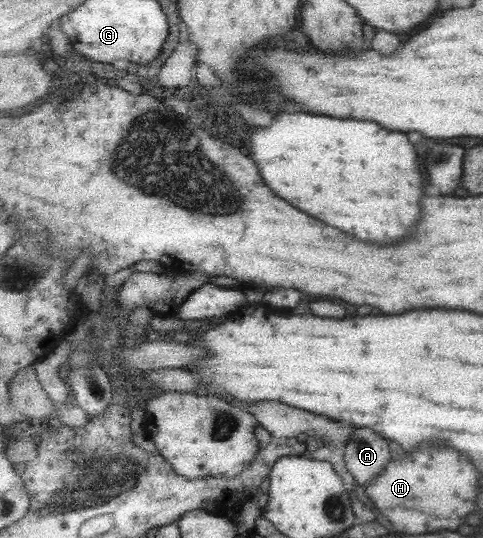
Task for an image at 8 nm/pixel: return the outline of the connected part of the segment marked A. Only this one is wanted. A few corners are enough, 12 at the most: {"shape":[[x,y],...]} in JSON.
{"shape":[[356,429],[344,460],[367,487],[392,461],[389,442]]}

